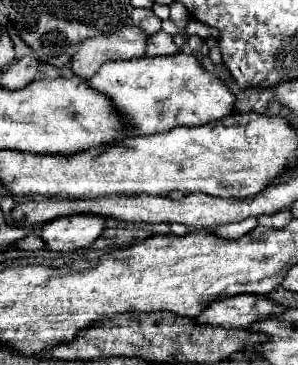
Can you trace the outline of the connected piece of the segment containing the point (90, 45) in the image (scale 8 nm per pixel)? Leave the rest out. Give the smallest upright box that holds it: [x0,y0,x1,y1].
[71,26,147,80]

